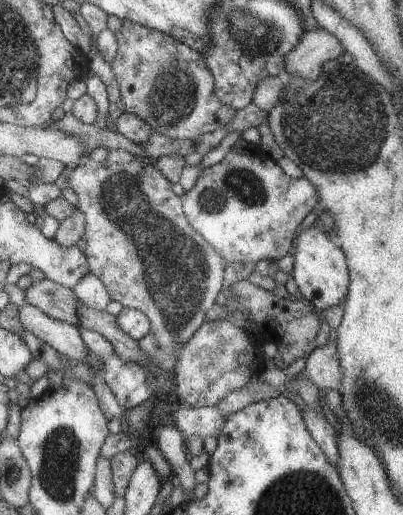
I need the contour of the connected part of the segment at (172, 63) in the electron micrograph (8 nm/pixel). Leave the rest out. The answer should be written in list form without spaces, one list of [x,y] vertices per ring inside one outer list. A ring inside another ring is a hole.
[[[123,20],[122,26],[115,31],[117,39],[116,59],[111,63],[117,79],[125,111],[136,114],[153,129],[154,133],[172,139],[196,139],[202,134],[226,125],[235,111],[224,105],[215,94],[215,81],[204,56],[185,43],[176,41],[167,33],[150,29],[148,26]]]

